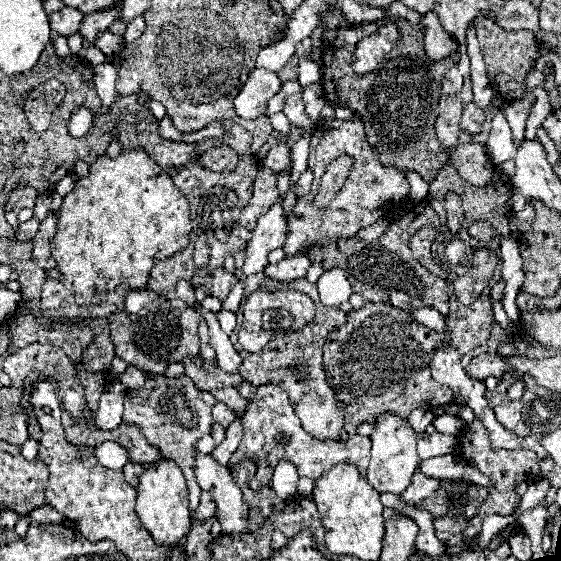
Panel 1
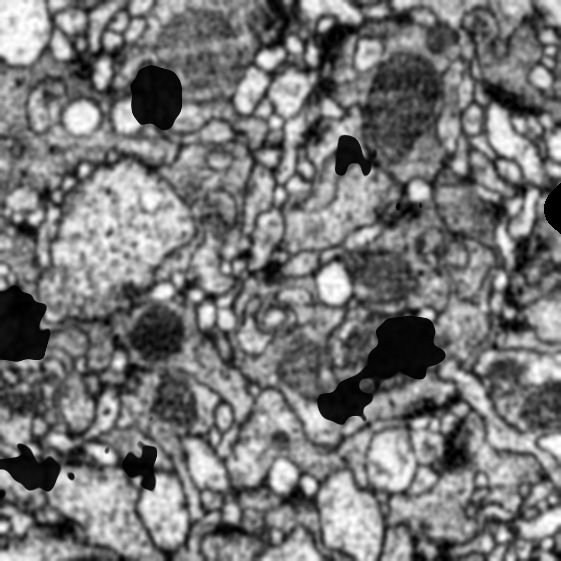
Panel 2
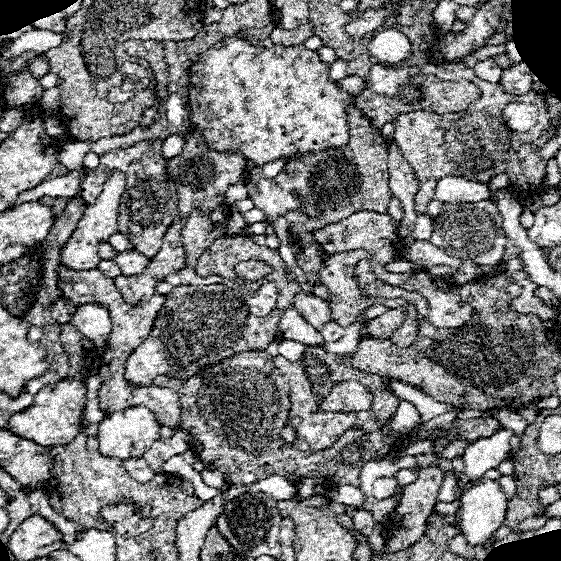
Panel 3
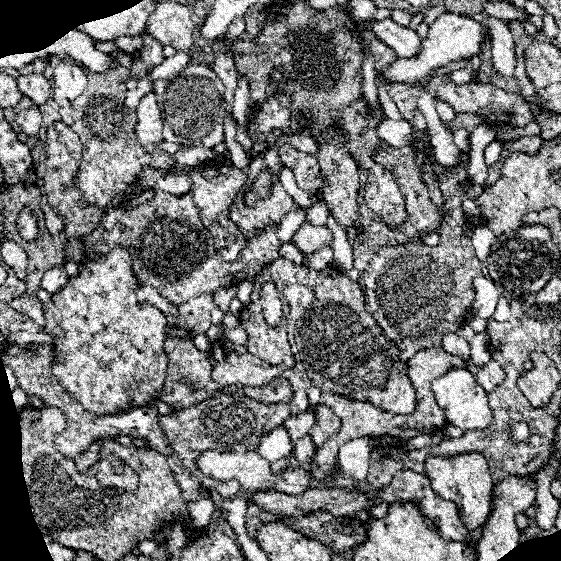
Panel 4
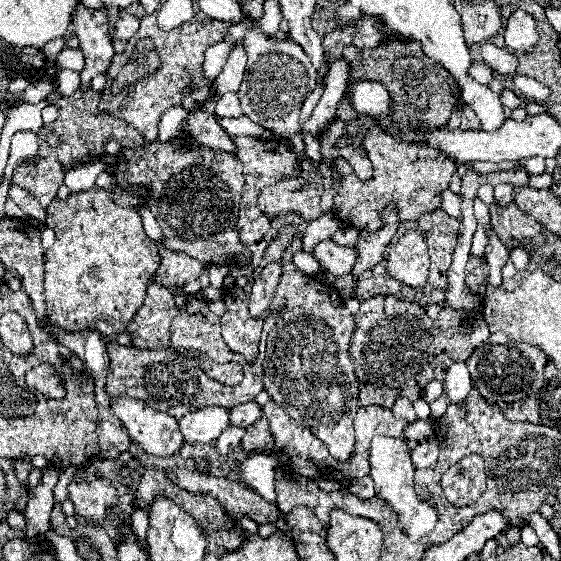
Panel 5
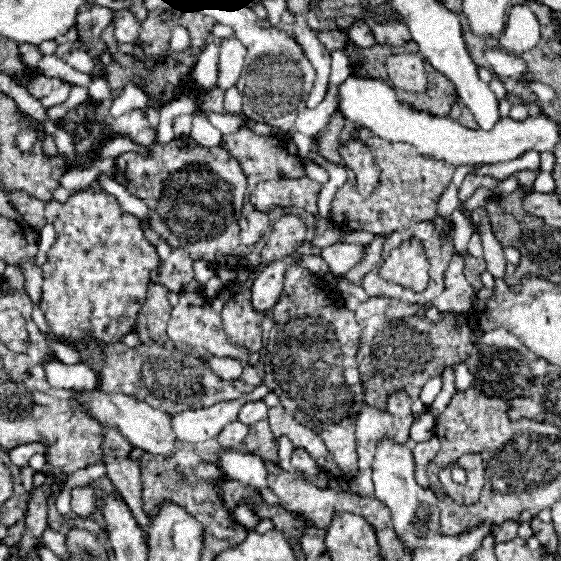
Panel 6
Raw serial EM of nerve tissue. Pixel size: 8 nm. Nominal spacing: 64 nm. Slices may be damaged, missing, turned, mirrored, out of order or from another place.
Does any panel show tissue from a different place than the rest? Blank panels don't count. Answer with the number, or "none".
none

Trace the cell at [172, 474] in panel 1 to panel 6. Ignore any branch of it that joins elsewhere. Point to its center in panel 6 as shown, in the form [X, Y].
[175, 542]

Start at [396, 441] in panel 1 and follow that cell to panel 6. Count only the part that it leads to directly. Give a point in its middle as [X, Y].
[415, 512]

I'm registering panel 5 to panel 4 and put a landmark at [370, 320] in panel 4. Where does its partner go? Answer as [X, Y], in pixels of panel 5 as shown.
[343, 355]

